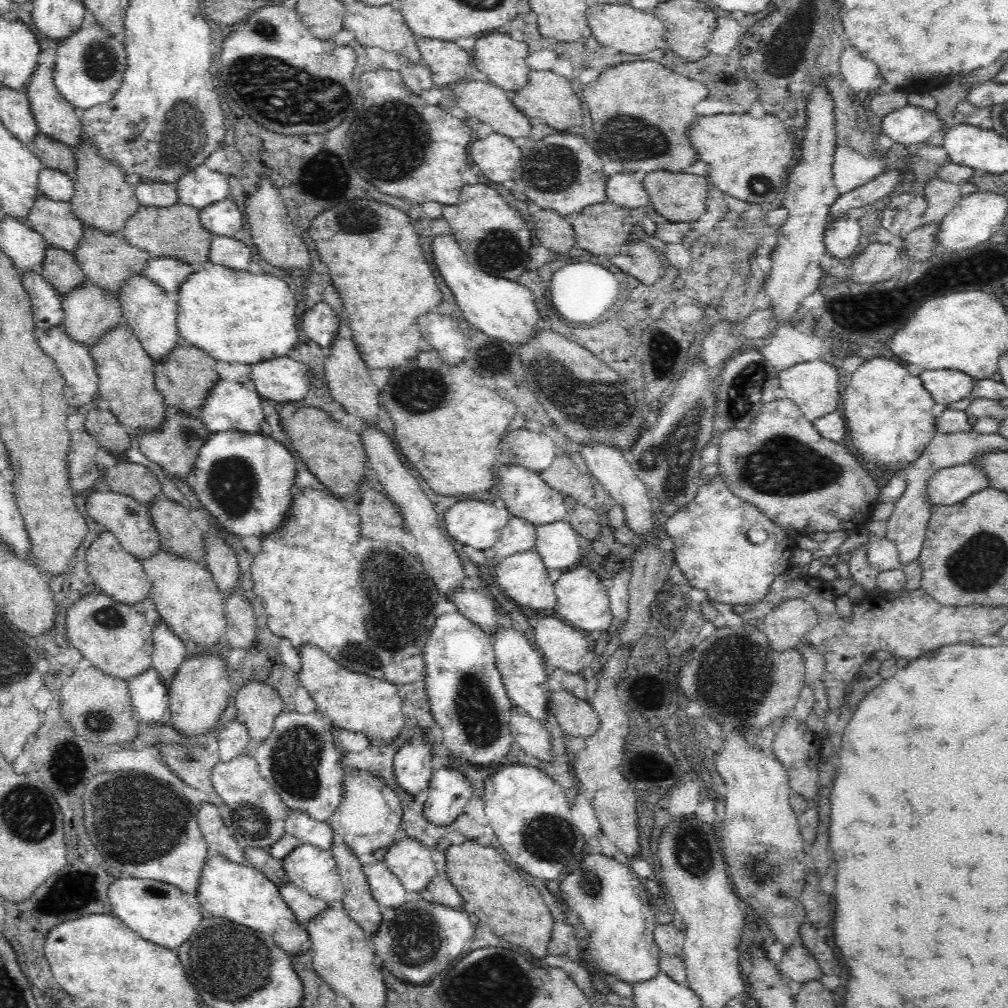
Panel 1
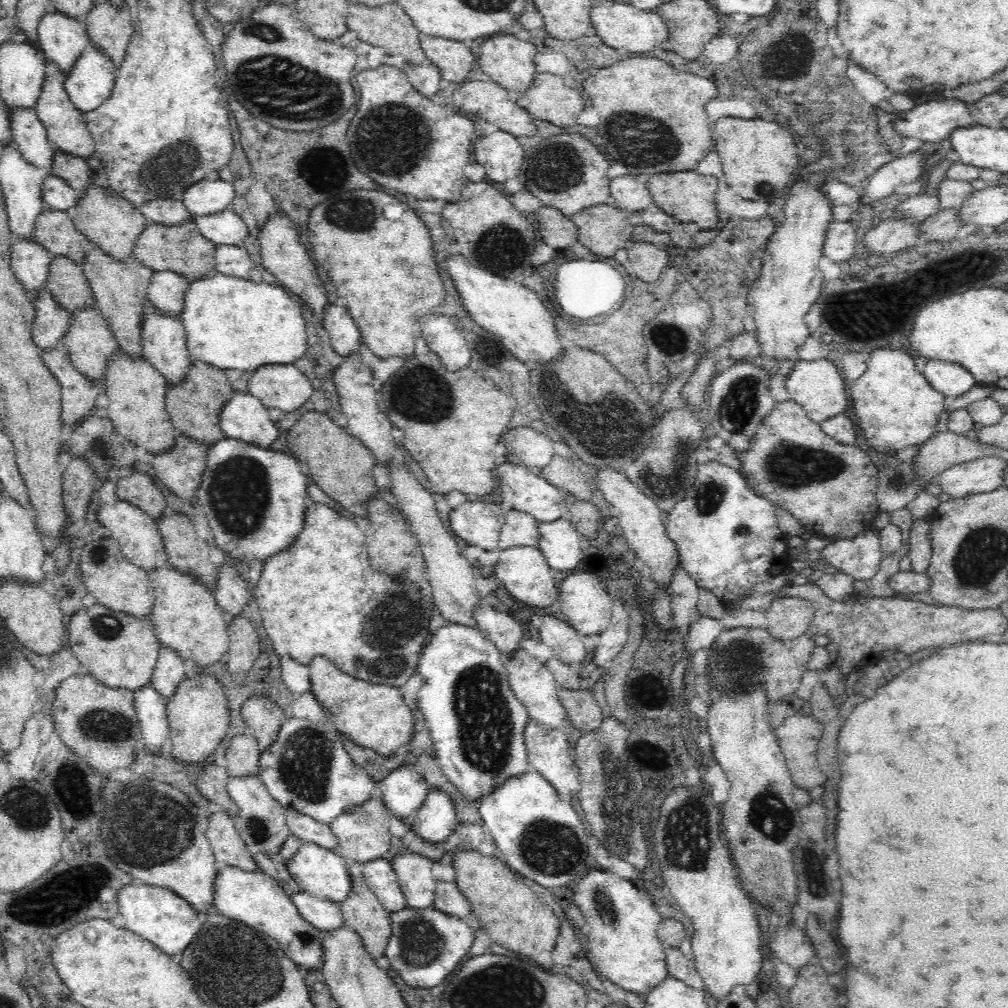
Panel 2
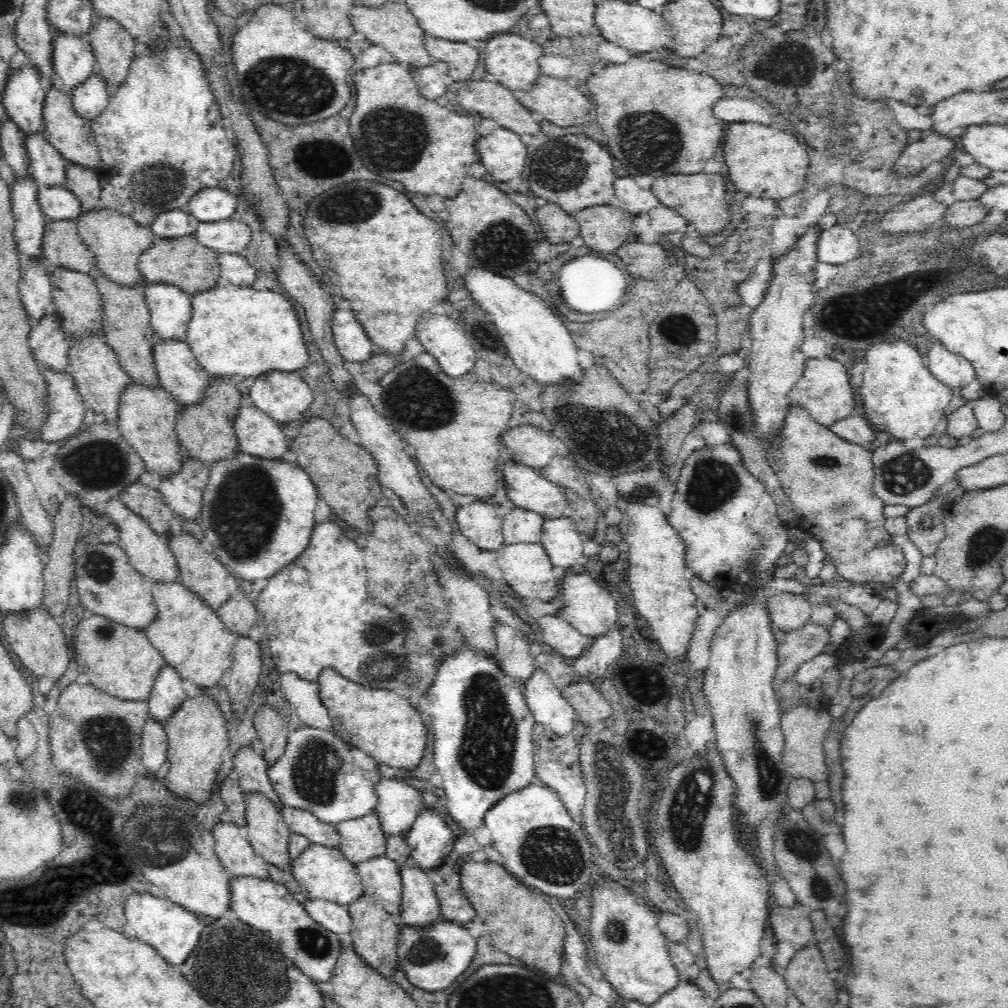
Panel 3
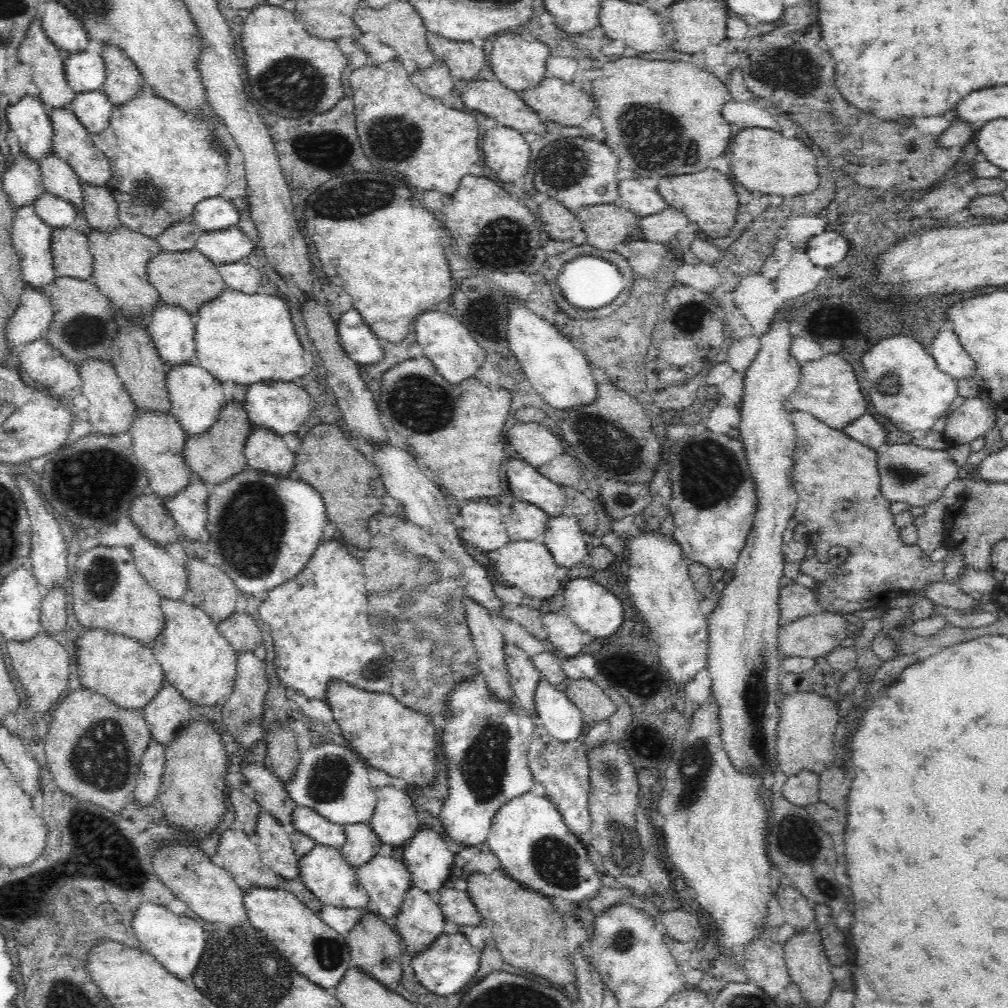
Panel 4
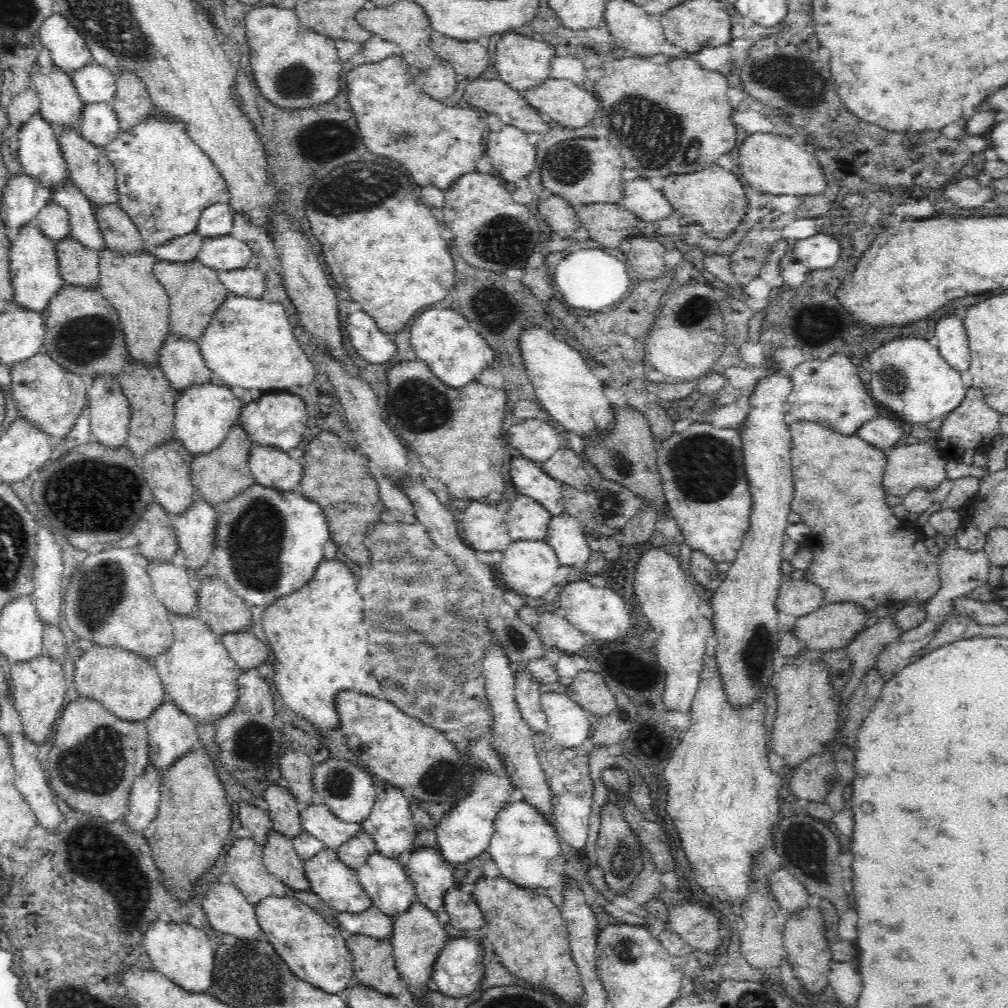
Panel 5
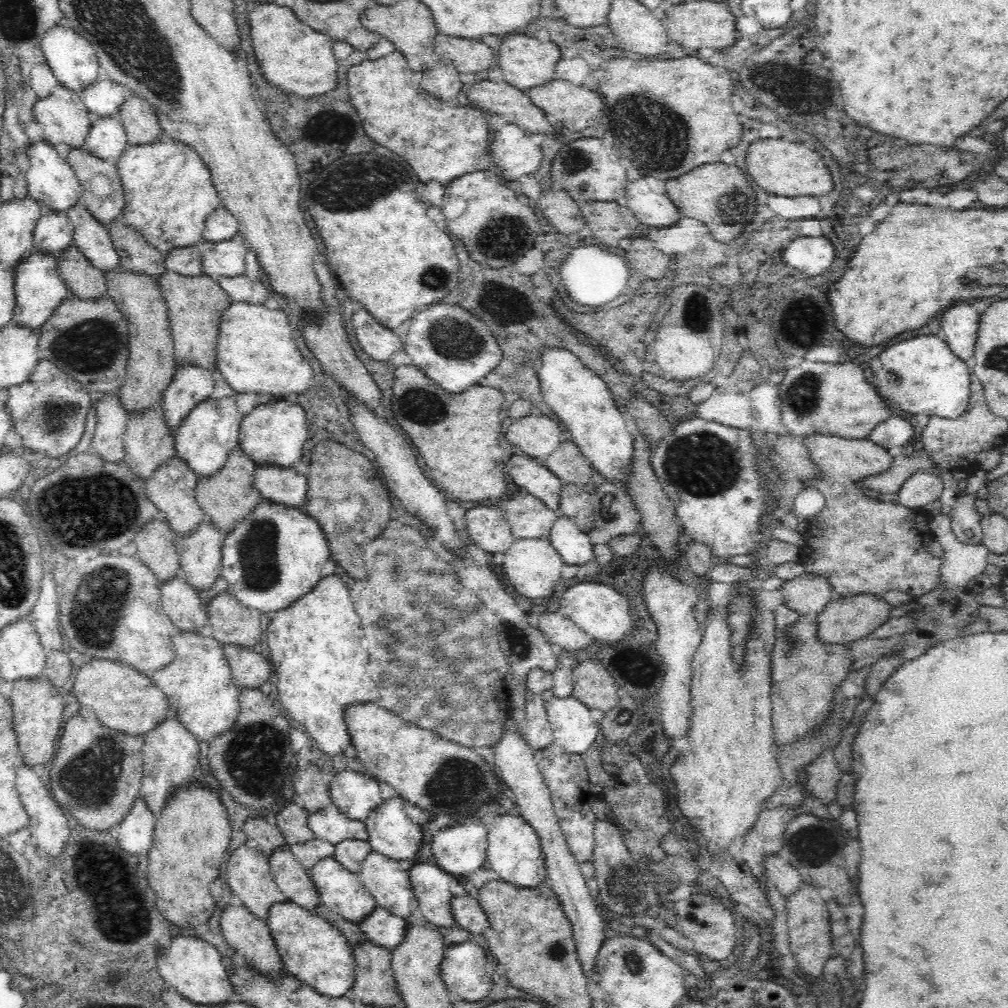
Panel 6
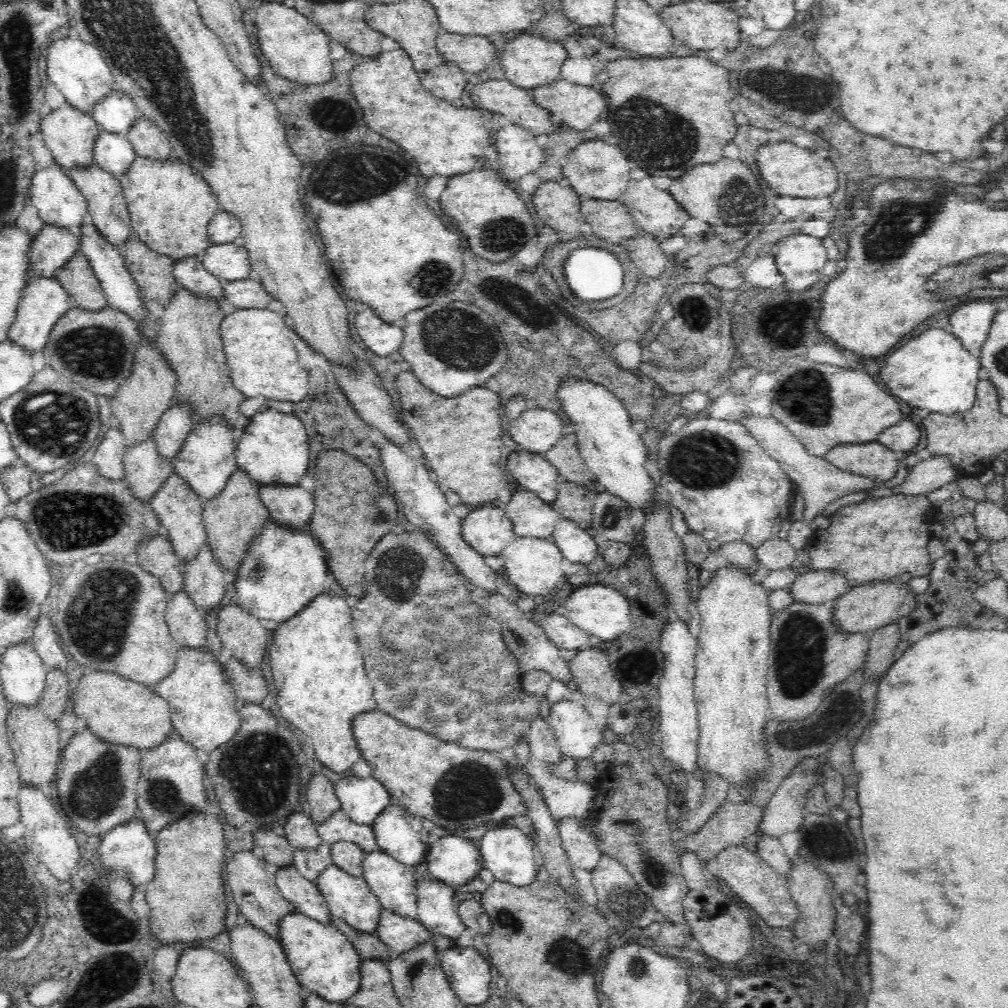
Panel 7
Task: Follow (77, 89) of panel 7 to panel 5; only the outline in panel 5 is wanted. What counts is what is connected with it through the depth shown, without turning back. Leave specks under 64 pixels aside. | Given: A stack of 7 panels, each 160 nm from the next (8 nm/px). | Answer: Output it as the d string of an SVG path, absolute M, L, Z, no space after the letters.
M57 11L50 18L46 18L40 27L39 39L57 68L70 78L78 70L96 64L85 38Z

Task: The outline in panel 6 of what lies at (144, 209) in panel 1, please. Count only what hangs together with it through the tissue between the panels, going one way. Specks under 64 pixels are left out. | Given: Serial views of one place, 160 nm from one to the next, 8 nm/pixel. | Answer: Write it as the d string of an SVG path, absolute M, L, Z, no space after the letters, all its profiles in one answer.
M167 271L157 281L168 307L168 327L173 339L174 355L177 367L200 367L208 373L214 373L219 368L218 338L220 324L224 312L232 301L215 277L206 275L185 277L176 272Z

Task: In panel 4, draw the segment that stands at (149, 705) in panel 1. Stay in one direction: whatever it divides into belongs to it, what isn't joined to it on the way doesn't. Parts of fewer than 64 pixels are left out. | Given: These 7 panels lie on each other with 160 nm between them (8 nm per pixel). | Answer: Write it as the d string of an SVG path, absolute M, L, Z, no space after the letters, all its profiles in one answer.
M156 740L148 742L148 748L140 760L140 773L133 793L140 806L157 806L165 767L165 745Z

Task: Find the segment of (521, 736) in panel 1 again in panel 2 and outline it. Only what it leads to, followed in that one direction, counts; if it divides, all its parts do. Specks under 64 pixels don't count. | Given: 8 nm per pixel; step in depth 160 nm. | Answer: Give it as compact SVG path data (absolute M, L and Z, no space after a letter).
M528 718L524 726L524 744L528 751L528 762L531 770L542 774L562 799L570 800L570 797L581 792L579 772L575 768L573 750L568 745L568 737L563 728L549 728L532 718Z

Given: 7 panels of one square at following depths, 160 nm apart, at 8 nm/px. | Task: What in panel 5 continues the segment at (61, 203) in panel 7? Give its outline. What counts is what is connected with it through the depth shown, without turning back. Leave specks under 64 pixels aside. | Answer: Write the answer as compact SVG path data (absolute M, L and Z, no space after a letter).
M36 111L29 120L20 126L16 135L18 136L17 153L25 176L29 176L52 194L58 188L62 188L62 184L66 186L66 182L71 180L70 169L66 165L66 159L64 159L60 143L58 143L57 129L48 124Z

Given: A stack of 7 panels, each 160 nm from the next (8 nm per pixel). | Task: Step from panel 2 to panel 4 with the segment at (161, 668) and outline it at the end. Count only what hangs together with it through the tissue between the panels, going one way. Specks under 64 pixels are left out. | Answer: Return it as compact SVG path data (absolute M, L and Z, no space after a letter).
M165 681L158 694L143 708L153 740L168 745L176 732L190 722L190 705L175 686Z

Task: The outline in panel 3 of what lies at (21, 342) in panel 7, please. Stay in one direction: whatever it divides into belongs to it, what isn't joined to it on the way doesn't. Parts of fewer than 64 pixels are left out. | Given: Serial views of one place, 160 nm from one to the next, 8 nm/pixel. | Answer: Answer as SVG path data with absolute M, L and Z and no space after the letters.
M30 174L14 176L11 205L15 218L14 236L17 250L28 257L41 257L46 216L38 202L39 185Z

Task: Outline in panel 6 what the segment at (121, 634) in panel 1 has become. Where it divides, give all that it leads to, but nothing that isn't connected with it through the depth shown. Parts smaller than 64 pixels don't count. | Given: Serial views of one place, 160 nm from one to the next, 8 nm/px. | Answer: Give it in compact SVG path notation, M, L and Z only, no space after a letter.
M92 658L78 670L72 688L73 695L77 698L83 712L91 711L97 721L105 728L121 732L125 736L144 736L156 730L164 720L170 716L167 696L153 683L150 675L141 675L131 666L118 665L116 661Z

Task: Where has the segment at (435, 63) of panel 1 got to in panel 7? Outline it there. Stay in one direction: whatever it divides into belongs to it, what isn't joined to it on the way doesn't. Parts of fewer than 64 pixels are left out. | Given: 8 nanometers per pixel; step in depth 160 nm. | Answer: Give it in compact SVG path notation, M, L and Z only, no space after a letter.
M440 32L436 46L444 61L452 62L460 70L482 73L496 60L496 48L491 36Z

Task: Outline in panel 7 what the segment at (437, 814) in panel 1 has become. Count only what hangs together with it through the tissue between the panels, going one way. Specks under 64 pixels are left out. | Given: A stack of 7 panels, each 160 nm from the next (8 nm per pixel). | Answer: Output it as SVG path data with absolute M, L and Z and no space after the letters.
M435 878L417 880L417 919L430 932L453 941L464 936L467 929L452 899L455 891Z

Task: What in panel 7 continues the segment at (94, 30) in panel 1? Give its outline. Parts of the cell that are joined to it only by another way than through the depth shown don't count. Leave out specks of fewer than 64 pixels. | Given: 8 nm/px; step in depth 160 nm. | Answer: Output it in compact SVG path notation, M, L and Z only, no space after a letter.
M101 131L94 144L94 162L104 172L118 180L125 176L134 164L137 154L126 136Z

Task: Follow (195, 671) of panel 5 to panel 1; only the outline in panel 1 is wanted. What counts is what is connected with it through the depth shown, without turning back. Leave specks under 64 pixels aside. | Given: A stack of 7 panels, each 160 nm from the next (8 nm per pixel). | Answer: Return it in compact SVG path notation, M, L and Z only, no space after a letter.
M160 550L142 560L142 564L146 575L153 582L153 600L157 606L157 612L172 627L173 632L182 640L191 640L191 642L195 642L201 648L208 648L212 644L219 642L221 637L224 637L224 630L227 624L225 597L204 561L193 562L189 558L183 558L183 556Z

